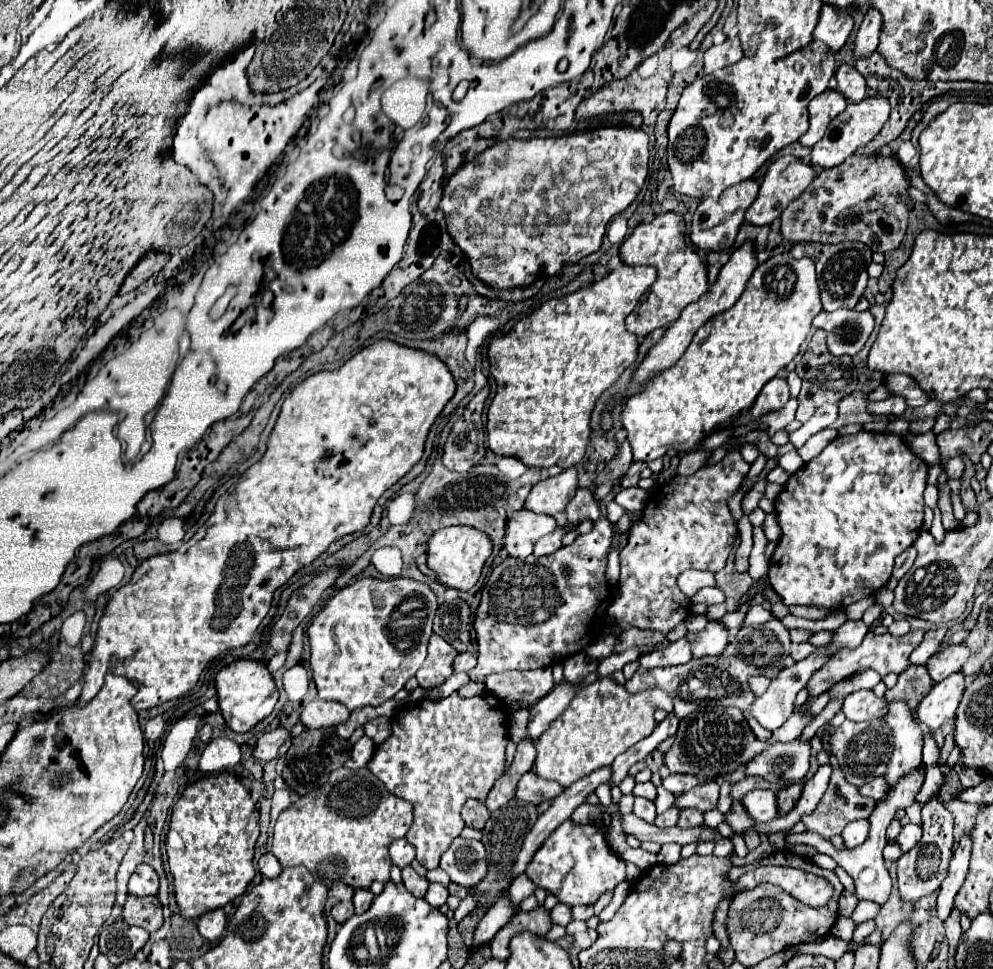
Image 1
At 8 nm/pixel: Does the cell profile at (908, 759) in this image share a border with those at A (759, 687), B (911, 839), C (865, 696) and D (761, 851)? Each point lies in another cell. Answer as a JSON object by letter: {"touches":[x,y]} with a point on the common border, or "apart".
{"A":"apart","B":"apart","C":{"touches":[887,709]},"D":"apart"}

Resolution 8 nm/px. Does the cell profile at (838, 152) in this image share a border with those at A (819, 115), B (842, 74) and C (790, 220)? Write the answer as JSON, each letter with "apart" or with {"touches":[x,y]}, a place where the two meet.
{"A":{"touches":[828,126]},"B":{"touches":[861,99]},"C":{"touches":[841,163]}}

